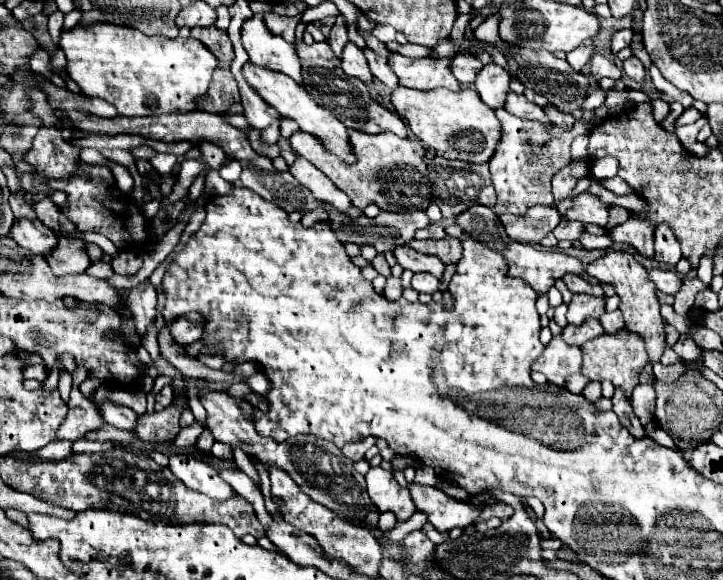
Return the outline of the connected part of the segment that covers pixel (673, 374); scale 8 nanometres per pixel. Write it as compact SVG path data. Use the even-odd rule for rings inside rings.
M660 362L653 363L653 375L655 379L665 381L666 383L673 383L683 373L685 373L685 365L681 363L663 365Z

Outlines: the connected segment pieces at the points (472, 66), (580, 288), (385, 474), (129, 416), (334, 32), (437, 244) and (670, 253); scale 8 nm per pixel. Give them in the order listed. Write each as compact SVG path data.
M457 53L451 59L451 73L461 83L473 83L475 81L475 75L477 75L477 71L481 67L483 67L483 63L477 57L469 55L469 53Z
M567 273L567 275L563 277L563 281L565 281L565 285L567 285L567 289L569 289L571 293L603 295L603 289L597 289L597 287L593 287L593 285L591 285L591 283L587 283L583 277L573 277L573 273Z
M371 467L365 479L367 493L371 501L379 507L379 511L391 511L397 515L399 521L407 521L415 513L415 505L409 497L409 491L393 479L391 471L383 467Z
M101 403L97 405L97 409L101 411L101 415L105 417L105 421L117 429L133 429L133 425L137 425L137 413L129 407L121 407L115 403Z
M339 15L337 23L331 27L331 35L329 35L329 45L331 45L331 49L333 49L333 53L337 57L341 55L341 49L343 49L345 43L347 43L347 29L345 29L345 23L343 23L343 19Z
M446 237L441 240L429 241L429 255L435 255L443 259L445 265L457 263L462 257L462 243L454 237Z
M659 225L655 229L655 259L667 267L677 265L681 259L681 245L677 237L673 237L673 231L667 229L667 225Z

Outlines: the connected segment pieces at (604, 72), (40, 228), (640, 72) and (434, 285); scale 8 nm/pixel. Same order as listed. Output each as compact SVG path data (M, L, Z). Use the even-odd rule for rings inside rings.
M595 55L591 59L591 77L599 82L602 78L612 78L619 80L622 78L622 71L609 59L605 59L603 55Z
M27 217L13 221L9 237L23 249L29 249L31 253L39 255L45 255L57 243L57 235L51 229L47 229L41 221Z
M635 55L623 61L623 73L625 73L627 77L635 79L637 83L641 83L641 81L645 79L645 67L643 67L643 63L641 63Z
M415 273L411 287L419 293L435 293L439 289L439 279L431 273Z

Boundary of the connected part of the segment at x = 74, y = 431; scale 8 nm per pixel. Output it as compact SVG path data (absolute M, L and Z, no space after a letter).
M79 389L71 391L71 399L69 399L67 407L69 407L69 413L67 413L65 423L59 427L61 433L57 435L57 439L77 441L77 439L83 439L87 433L105 425L105 421L101 421L101 415L97 413L95 405L89 401L89 397L81 395Z

